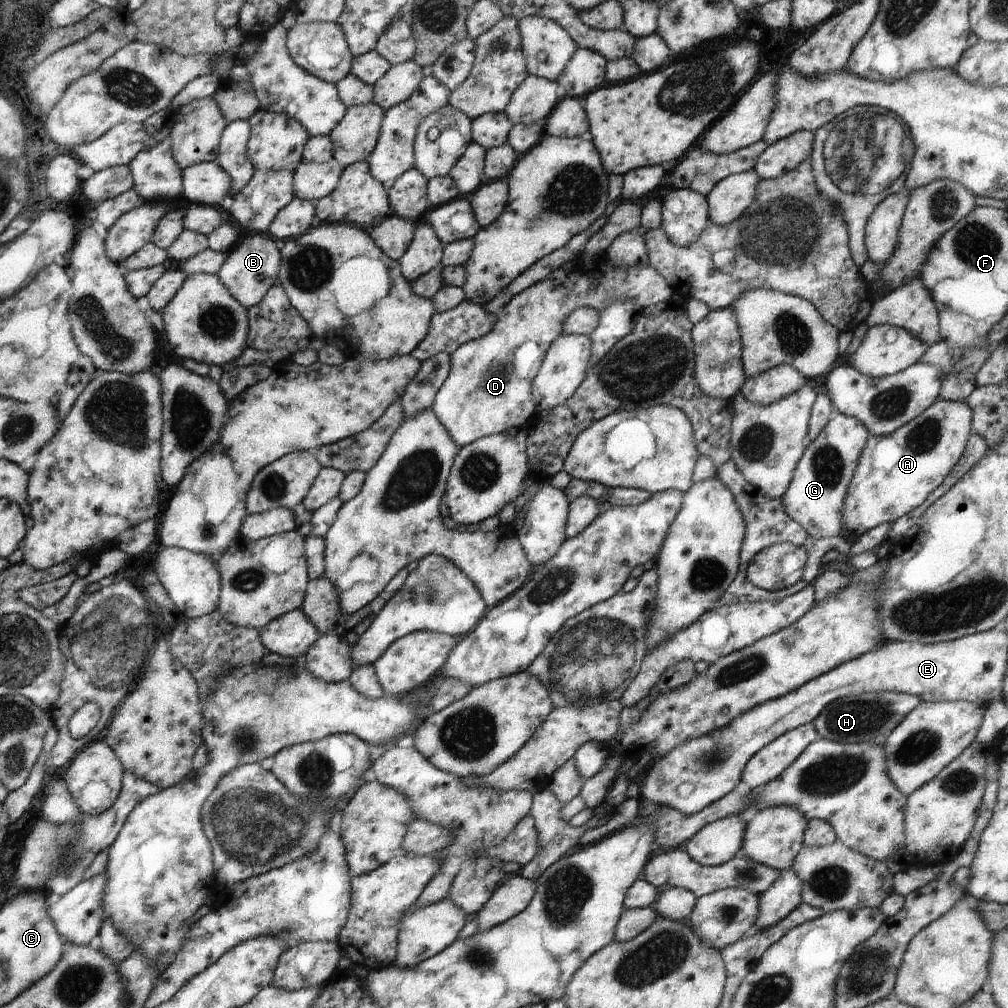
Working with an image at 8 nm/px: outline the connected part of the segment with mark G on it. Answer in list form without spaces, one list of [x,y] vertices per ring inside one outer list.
[[[835,412],[818,439],[807,442],[805,454],[797,463],[789,488],[780,500],[786,515],[798,522],[808,536],[819,539],[846,535],[841,526],[841,511],[848,484],[869,436],[870,432],[860,420]]]

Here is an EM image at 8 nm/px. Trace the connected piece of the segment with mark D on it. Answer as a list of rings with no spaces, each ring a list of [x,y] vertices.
[[[584,252],[577,253],[544,281],[516,294],[497,312],[497,322],[491,332],[465,343],[449,356],[450,375],[438,390],[431,410],[458,447],[523,427],[536,413],[536,406],[532,401],[531,382],[514,373],[518,348],[528,348],[524,354],[536,354],[536,364],[542,365],[550,344],[562,335],[563,321],[570,312],[581,307],[598,311],[615,301],[629,299],[643,313],[644,308],[670,301],[673,294],[668,282],[649,264],[624,269],[610,265],[605,254],[586,257]]]

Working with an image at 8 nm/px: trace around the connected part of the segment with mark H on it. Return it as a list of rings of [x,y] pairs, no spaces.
[[[878,692],[850,695],[828,704],[811,723],[819,736],[836,743],[862,743],[888,737],[922,700],[909,693]]]

